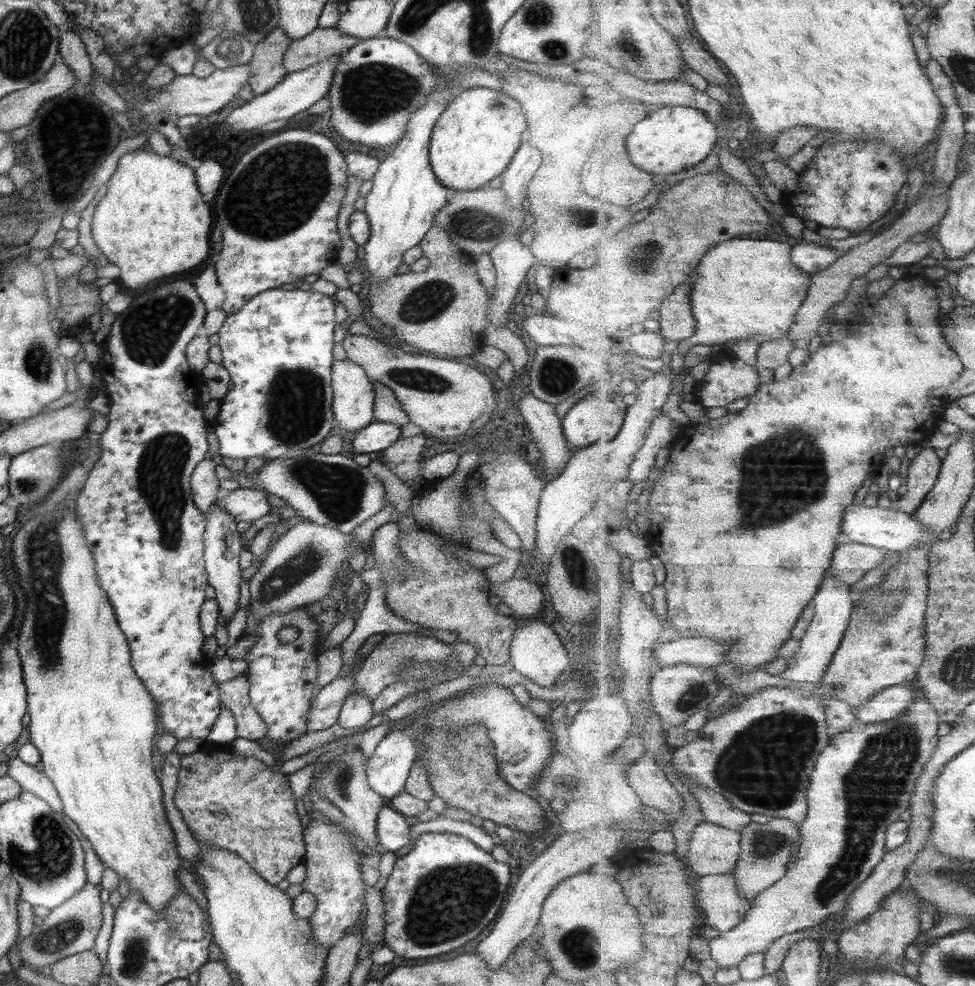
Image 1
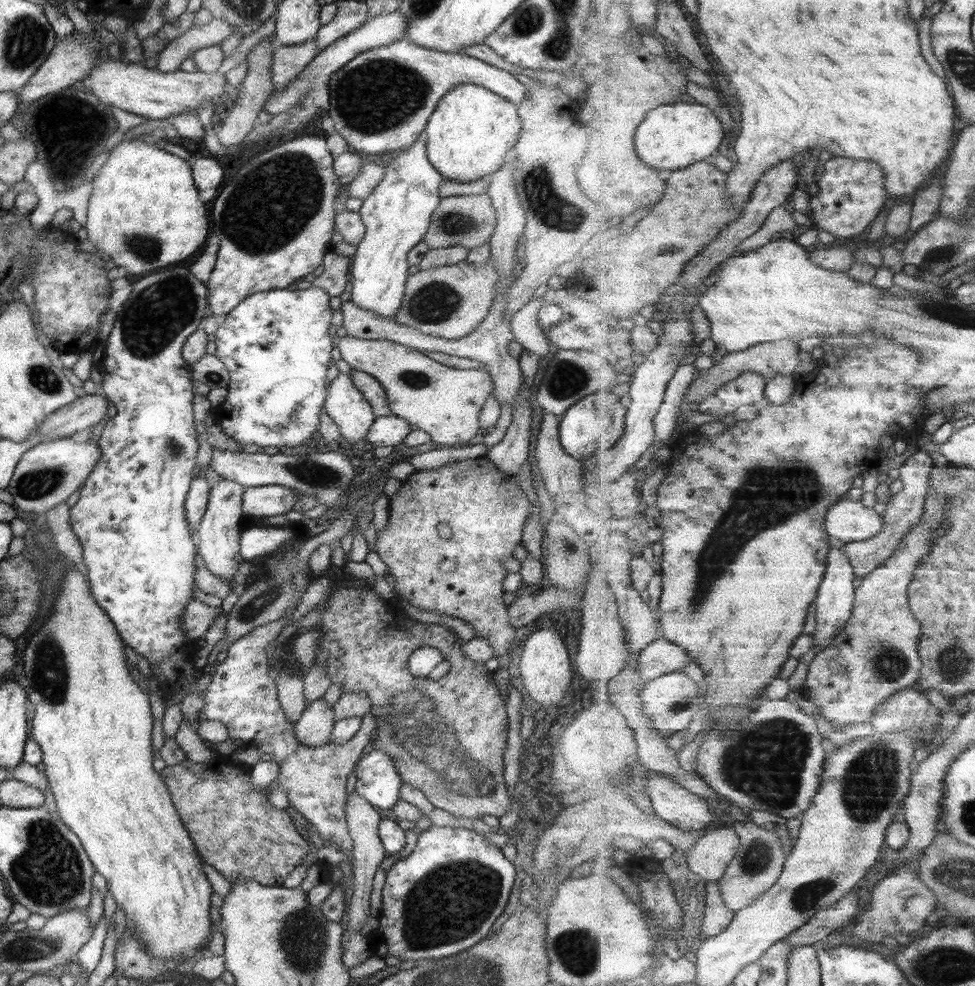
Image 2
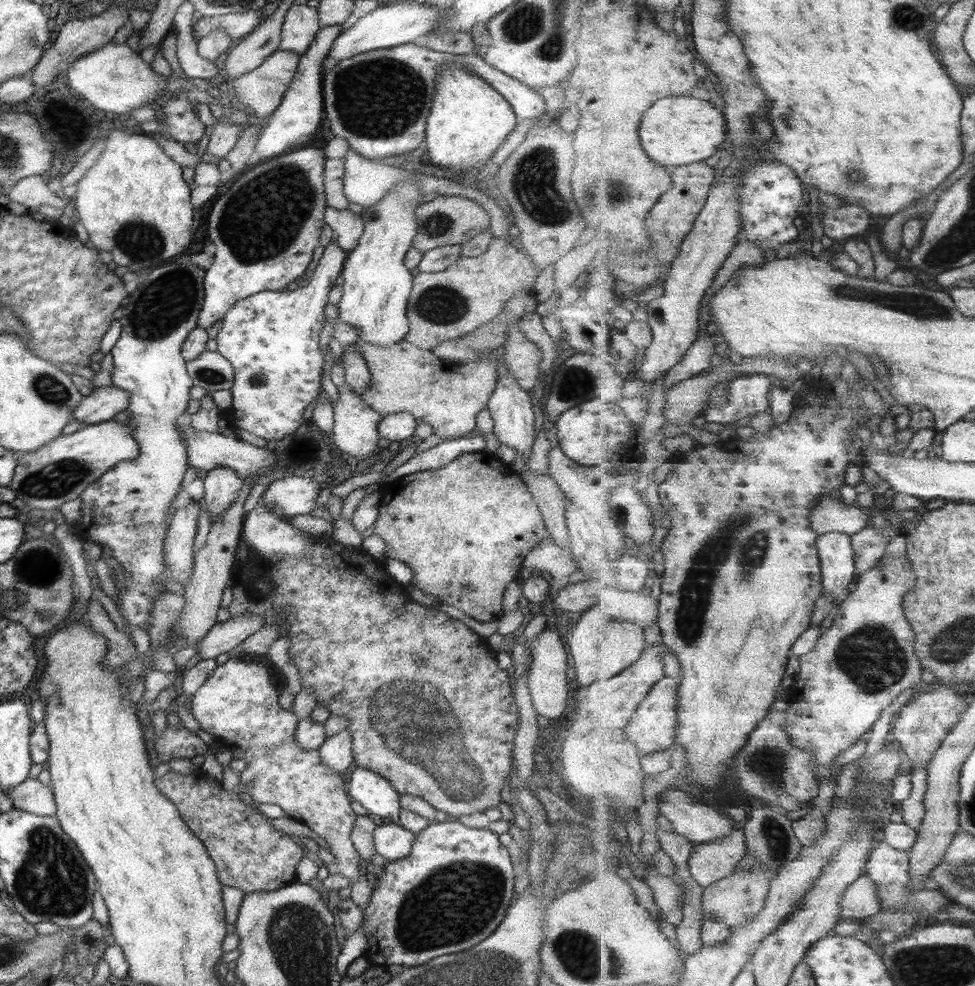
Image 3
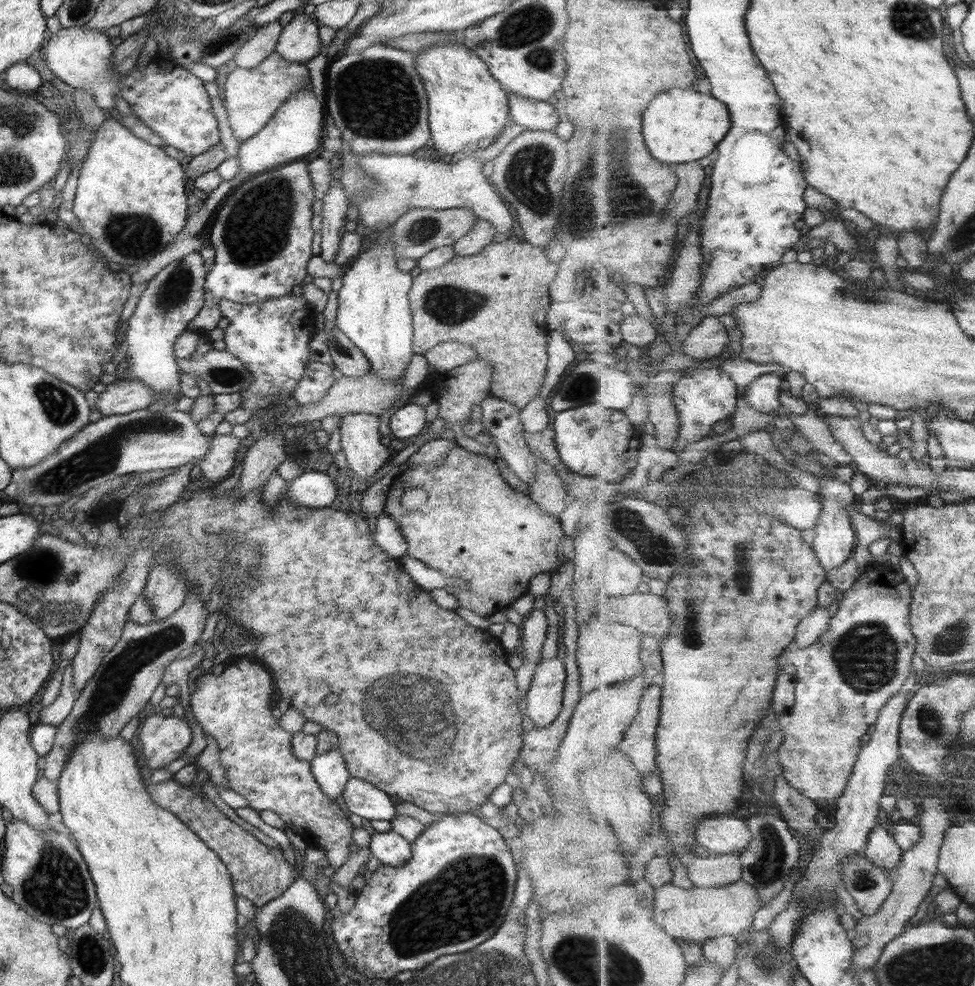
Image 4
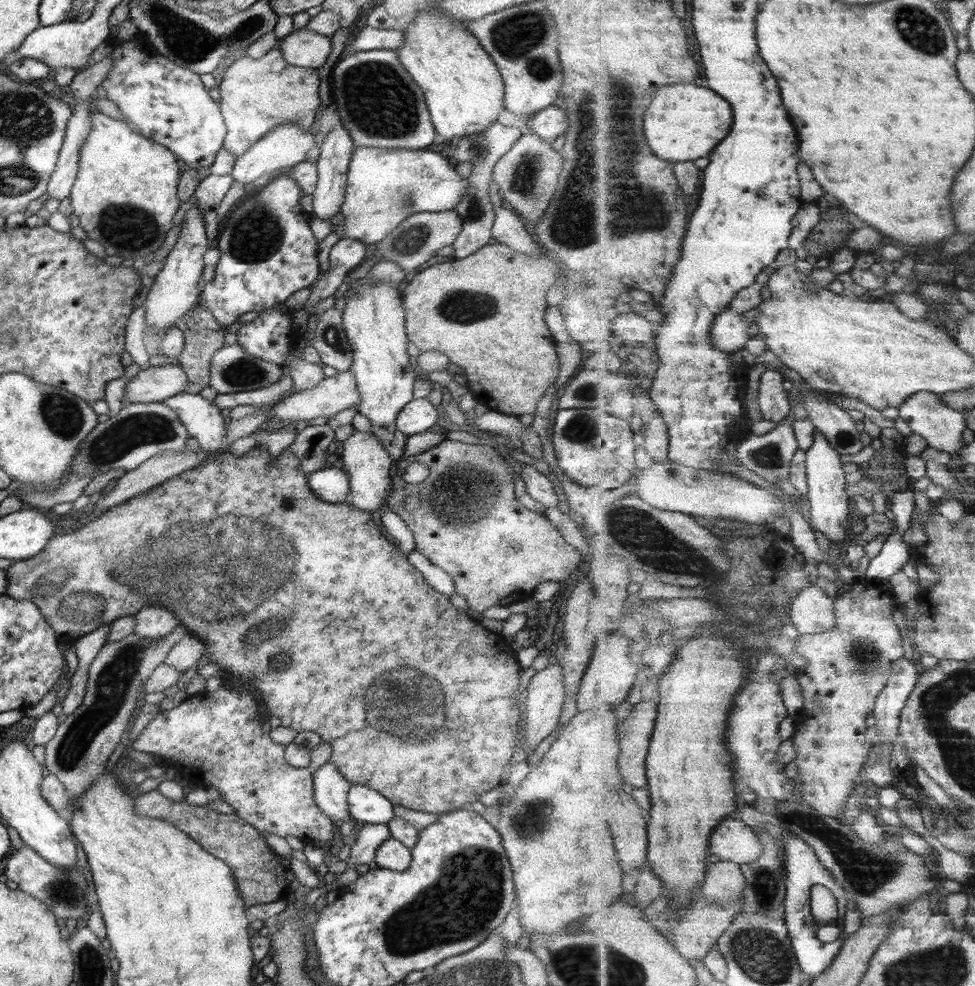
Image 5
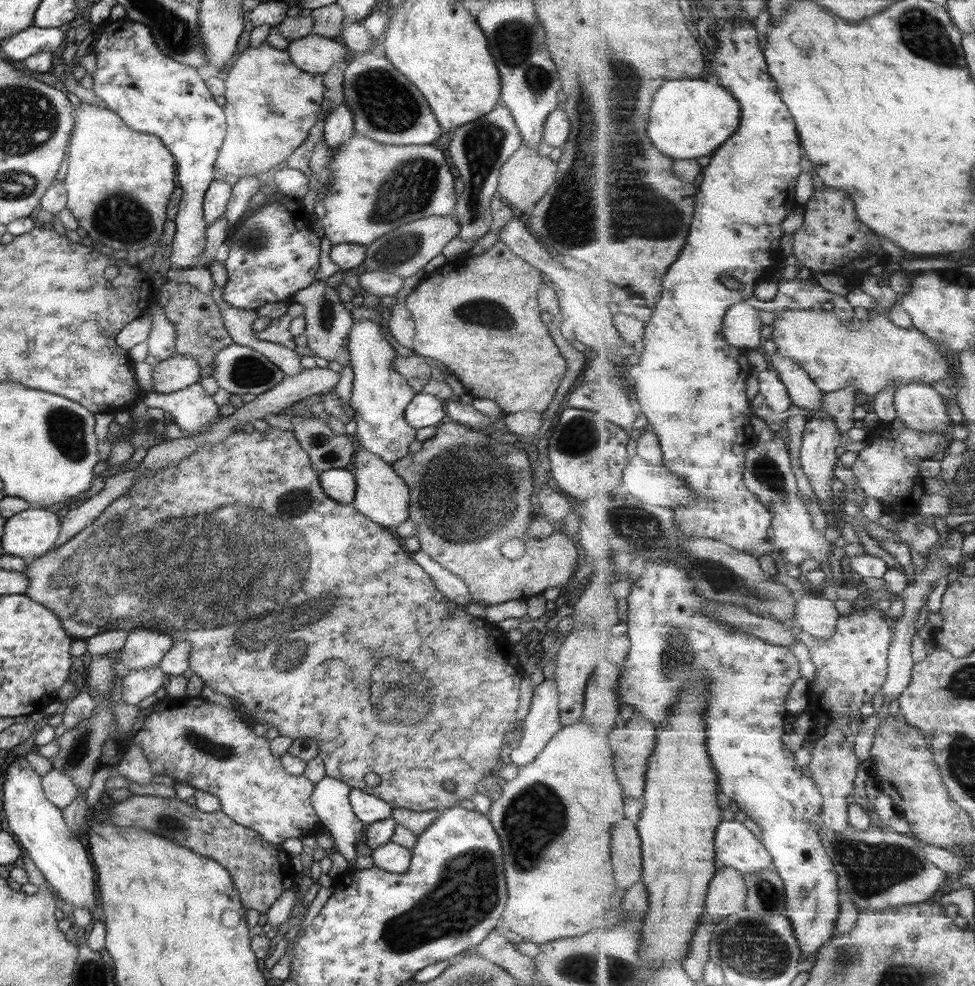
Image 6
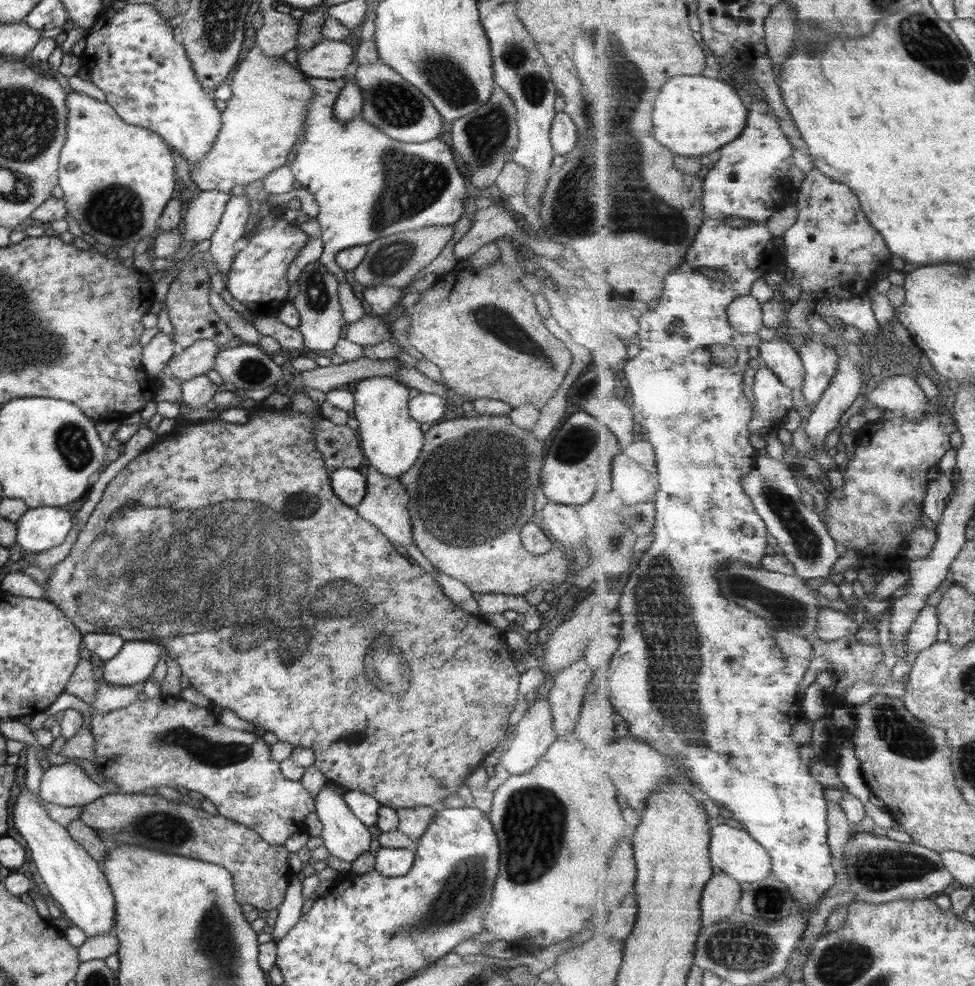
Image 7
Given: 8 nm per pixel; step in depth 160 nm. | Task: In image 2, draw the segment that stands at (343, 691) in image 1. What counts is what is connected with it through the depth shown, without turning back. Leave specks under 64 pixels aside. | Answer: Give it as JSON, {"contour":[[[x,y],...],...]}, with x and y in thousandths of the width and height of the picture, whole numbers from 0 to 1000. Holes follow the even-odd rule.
{"contour":[[[331,707],[318,712],[309,726],[301,733],[303,751],[315,758],[335,755],[343,737],[342,716],[337,716]]]}

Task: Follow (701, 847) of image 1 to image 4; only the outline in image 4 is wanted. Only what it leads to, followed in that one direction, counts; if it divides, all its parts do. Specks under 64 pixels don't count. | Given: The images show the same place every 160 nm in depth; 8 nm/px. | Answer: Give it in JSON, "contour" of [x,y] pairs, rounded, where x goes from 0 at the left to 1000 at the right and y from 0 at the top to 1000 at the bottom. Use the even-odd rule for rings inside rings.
{"contour":[[[729,865],[726,869],[712,869],[704,875],[712,900],[742,901],[761,892],[761,872],[756,865]]]}

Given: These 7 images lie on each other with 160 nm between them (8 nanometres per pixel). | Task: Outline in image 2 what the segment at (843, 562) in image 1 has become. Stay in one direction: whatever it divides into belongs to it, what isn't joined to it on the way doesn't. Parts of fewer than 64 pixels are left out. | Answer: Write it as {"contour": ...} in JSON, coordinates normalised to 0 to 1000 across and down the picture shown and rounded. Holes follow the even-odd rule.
{"contour":[[[942,456],[937,461],[933,462],[922,475],[922,486],[926,489],[925,497],[915,502],[909,512],[906,539],[891,548],[867,551],[864,554],[873,572],[877,575],[878,584],[885,587],[898,576],[906,574],[907,570],[913,564],[916,564],[926,545],[932,542],[932,538],[945,529],[952,497],[954,497],[954,485],[957,476],[959,476],[959,471],[957,471],[957,467],[955,467],[955,462],[951,458]]]}

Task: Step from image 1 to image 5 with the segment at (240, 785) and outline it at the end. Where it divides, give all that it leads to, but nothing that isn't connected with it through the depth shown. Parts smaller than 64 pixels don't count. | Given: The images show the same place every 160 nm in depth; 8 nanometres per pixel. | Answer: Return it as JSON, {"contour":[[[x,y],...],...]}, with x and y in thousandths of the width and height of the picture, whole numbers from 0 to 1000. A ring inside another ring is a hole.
{"contour":[[[161,799],[138,808],[137,818],[142,827],[171,833],[186,844],[192,845],[210,864],[228,872],[237,881],[251,922],[293,911],[296,905],[296,898],[292,894],[294,881],[287,877],[280,867],[282,864],[272,856],[265,842],[250,832],[245,832],[242,826],[224,825],[212,816],[196,816],[189,810],[176,812],[165,806]]]}

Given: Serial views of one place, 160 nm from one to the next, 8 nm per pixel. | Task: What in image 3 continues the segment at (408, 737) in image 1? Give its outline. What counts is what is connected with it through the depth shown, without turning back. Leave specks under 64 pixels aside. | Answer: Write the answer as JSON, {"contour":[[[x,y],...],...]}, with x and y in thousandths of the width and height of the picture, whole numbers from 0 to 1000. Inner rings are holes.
{"contour":[[[364,778],[358,787],[358,811],[365,811],[375,824],[400,830],[407,836],[410,815],[404,797],[389,784],[377,779]]]}

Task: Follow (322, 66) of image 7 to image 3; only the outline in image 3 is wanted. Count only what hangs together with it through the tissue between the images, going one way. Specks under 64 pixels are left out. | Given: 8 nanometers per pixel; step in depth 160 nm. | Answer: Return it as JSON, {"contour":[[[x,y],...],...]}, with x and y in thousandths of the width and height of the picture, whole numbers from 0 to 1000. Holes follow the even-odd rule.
{"contour":[[[298,5],[293,10],[287,28],[285,51],[311,56],[328,27],[324,7]]]}

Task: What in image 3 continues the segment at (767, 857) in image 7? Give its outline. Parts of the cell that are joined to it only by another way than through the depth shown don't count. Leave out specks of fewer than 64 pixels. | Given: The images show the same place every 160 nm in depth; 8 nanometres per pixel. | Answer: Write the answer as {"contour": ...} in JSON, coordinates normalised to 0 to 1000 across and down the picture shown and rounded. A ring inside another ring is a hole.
{"contour":[[[683,800],[676,810],[677,824],[689,835],[689,840],[713,856],[737,852],[756,842],[750,829],[719,815],[701,800]]]}

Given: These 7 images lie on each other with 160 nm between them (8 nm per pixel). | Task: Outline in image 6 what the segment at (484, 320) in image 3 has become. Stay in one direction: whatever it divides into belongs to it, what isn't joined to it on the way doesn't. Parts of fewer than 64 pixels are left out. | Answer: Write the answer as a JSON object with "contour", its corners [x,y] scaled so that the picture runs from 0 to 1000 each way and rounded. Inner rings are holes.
{"contour":[[[510,243],[497,257],[485,258],[484,260],[474,260],[471,263],[461,264],[449,271],[444,276],[436,278],[428,287],[428,290],[416,300],[415,310],[419,315],[421,322],[425,327],[425,342],[423,347],[423,355],[433,362],[444,363],[451,367],[456,373],[463,375],[471,388],[477,394],[479,399],[485,404],[493,404],[504,406],[512,412],[518,421],[528,418],[549,418],[555,420],[565,408],[570,394],[573,391],[573,385],[577,383],[577,379],[584,371],[573,360],[571,352],[565,347],[561,332],[553,324],[555,318],[554,310],[552,309],[551,299],[556,288],[560,287],[560,282],[552,274],[549,274],[544,268],[528,260],[521,249],[518,249],[514,244]]]}

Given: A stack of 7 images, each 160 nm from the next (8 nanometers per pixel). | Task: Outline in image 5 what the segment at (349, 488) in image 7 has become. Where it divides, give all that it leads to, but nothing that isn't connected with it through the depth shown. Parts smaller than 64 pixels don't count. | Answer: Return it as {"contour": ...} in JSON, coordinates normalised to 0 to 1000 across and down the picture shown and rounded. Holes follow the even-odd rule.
{"contour":[[[334,473],[314,482],[314,492],[327,507],[337,511],[356,509],[357,485],[350,476]]]}

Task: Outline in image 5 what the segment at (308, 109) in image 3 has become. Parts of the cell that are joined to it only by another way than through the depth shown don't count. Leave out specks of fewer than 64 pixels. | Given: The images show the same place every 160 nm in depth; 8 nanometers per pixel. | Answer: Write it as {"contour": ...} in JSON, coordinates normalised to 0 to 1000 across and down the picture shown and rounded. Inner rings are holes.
{"contour":[[[292,125],[283,128],[263,142],[247,158],[242,158],[236,177],[238,183],[244,183],[250,189],[256,191],[256,186],[266,181],[268,176],[277,177],[280,172],[306,167],[313,162],[313,156],[317,150],[321,150],[321,137],[317,132],[308,131],[303,125]]]}

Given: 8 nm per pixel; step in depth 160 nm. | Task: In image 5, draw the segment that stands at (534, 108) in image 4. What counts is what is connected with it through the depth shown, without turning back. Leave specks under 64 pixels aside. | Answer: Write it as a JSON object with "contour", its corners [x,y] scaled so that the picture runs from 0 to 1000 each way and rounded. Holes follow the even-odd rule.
{"contour":[[[561,108],[561,110],[549,113],[539,120],[538,131],[550,136],[555,142],[566,143],[571,138],[578,136],[583,129],[582,114],[573,109]]]}

